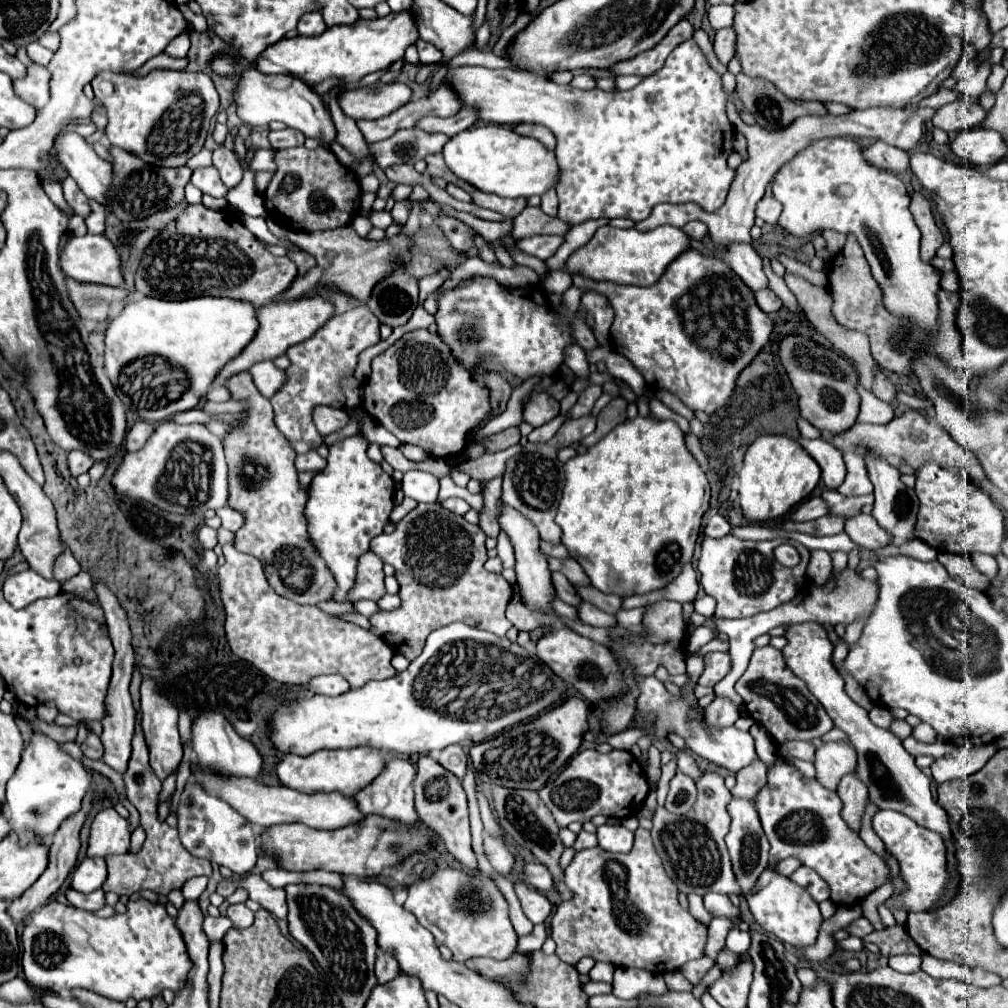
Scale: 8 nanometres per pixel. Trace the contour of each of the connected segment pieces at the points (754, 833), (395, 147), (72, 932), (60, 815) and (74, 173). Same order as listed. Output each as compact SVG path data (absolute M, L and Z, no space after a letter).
M733 797L729 801L729 815L731 815L731 831L725 837L725 841L727 841L731 861L733 861L733 871L737 875L737 881L739 881L743 893L747 893L753 889L755 881L759 879L759 875L763 873L763 869L769 863L769 841L763 833L763 827L761 827L759 815L757 815L755 799Z
M401 129L393 137L369 143L369 153L381 169L399 163L415 163L431 153L439 153L443 145L449 141L443 133L425 133L421 129Z
M147 899L129 901L125 915L101 919L89 911L63 905L59 901L49 901L49 905L41 907L25 925L21 965L27 983L45 991L63 993L81 987L115 1001L127 1001L129 997L141 1001L141 999L153 999L163 989L171 989L171 991L181 989L185 975L189 973L191 961L185 951L181 931L175 925L175 919L167 915L161 903L153 905Z
M33 733L31 743L23 751L23 759L15 775L7 783L7 809L13 829L19 833L21 843L27 843L31 835L49 839L63 819L81 809L81 801L89 787L89 773L85 767L61 749L61 743L47 735Z
M65 133L55 141L57 159L65 165L69 175L77 181L79 189L109 209L109 199L105 199L105 191L109 191L109 183L113 181L111 163L103 161L91 145L85 143L77 133Z

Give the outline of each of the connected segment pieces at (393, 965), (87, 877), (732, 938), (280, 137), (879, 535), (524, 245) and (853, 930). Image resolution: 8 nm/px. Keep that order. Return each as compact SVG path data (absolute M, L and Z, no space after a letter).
M379 951L379 955L377 955L377 963L375 963L375 975L377 975L377 983L379 983L379 985L393 981L393 979L399 975L397 961L395 961L389 953Z
M85 857L77 865L77 869L73 871L71 887L81 891L81 893L91 893L95 889L101 889L105 879L107 879L105 859L101 859L101 857Z
M731 929L731 933L727 935L725 947L731 949L731 951L735 951L735 953L739 953L739 955L743 955L749 949L749 945L751 945L749 933L743 933L739 929Z
M283 129L283 131L271 131L269 133L269 143L273 149L289 149L289 147L299 147L303 145L305 135L293 129Z
M861 513L845 521L845 533L855 545L865 549L885 547L889 545L889 539L891 539L891 535L883 531L871 515L861 515Z
M537 235L537 237L529 237L529 239L521 239L517 245L521 251L535 255L539 259L547 259L551 257L561 245L565 243L563 235Z
M857 919L857 921L853 921L849 927L845 927L851 936L856 937L864 937L865 935L871 933L874 928L872 924L867 921L867 919Z

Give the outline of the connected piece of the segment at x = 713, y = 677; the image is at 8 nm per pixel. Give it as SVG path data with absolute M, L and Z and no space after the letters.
M707 653L705 655L705 669L703 669L697 685L713 687L729 673L729 669L731 669L729 653Z

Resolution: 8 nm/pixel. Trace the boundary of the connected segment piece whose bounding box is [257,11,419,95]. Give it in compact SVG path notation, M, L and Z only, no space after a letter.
M411 11L389 13L377 19L359 19L351 27L331 27L317 37L293 37L281 39L267 47L257 63L261 73L285 73L297 75L303 83L309 83L313 91L325 95L337 85L355 85L367 73L375 73L401 61L405 49L419 41L419 31Z

